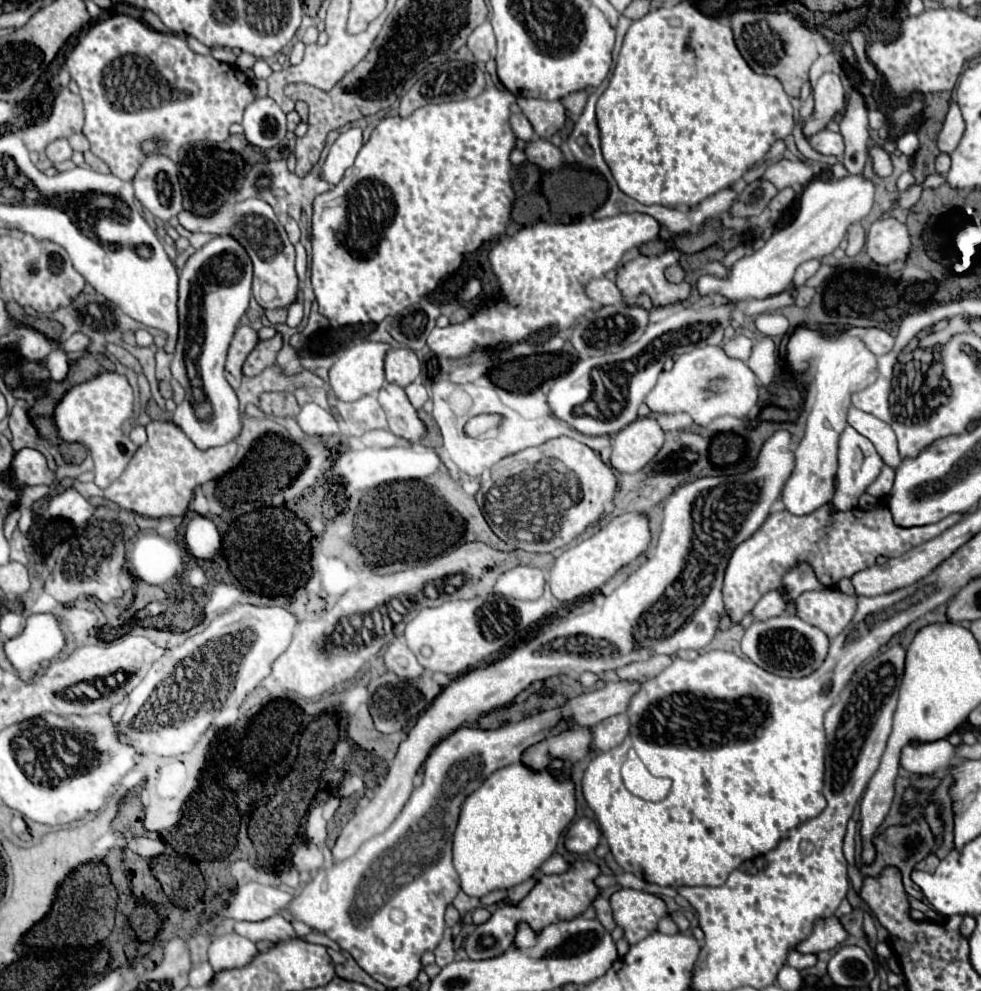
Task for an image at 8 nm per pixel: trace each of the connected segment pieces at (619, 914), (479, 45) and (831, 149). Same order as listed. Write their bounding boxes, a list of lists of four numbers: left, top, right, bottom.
[[610,888,666,944],[468,22,496,62],[810,130,844,156]]

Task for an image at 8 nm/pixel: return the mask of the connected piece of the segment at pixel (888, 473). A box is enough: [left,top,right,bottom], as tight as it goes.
[866,466,894,498]

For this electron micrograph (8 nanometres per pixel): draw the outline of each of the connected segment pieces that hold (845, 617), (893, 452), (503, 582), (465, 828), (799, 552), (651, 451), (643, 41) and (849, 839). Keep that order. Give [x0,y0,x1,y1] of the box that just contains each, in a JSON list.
[[796,590,856,638],[848,408,902,468],[494,566,546,600],[452,758,576,898],[722,500,962,622],[610,418,664,472],[596,2,794,208],[843,820,858,865]]

